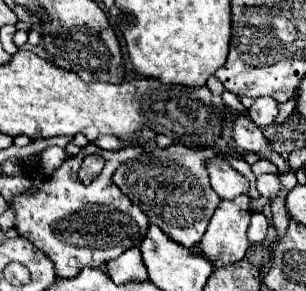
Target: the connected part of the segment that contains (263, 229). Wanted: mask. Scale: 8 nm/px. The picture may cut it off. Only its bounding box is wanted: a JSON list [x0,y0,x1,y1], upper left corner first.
[248,213,268,243]

